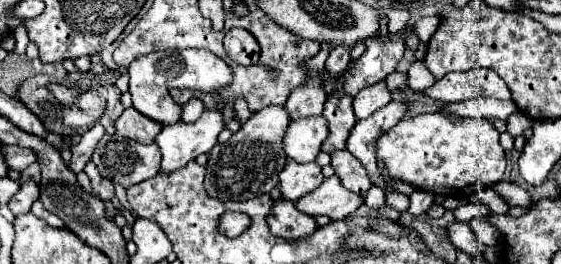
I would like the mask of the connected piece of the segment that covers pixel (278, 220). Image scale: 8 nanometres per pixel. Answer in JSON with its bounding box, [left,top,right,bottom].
[269,198,319,240]

